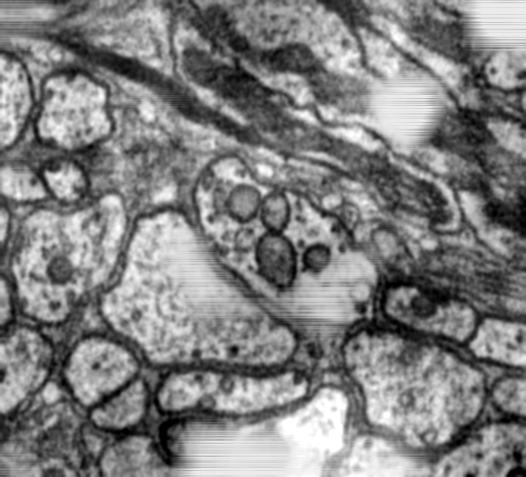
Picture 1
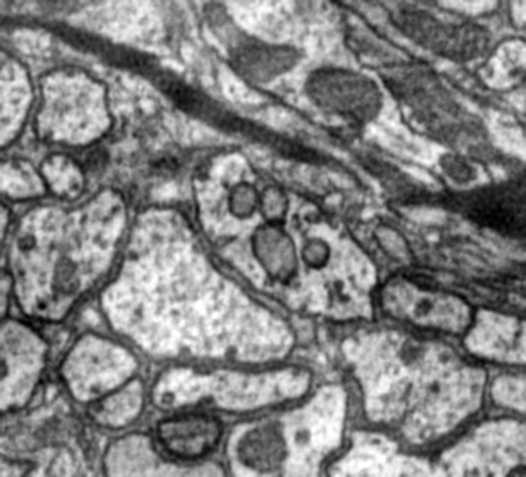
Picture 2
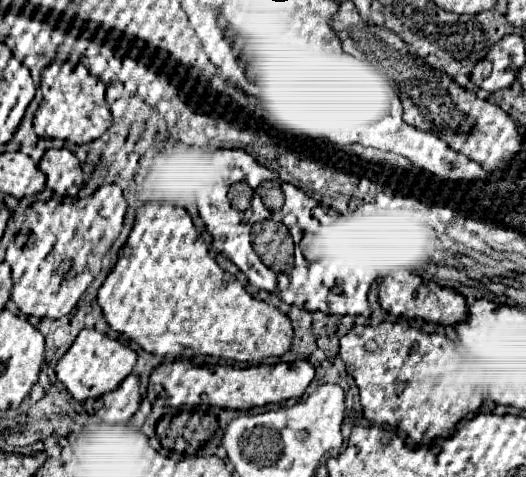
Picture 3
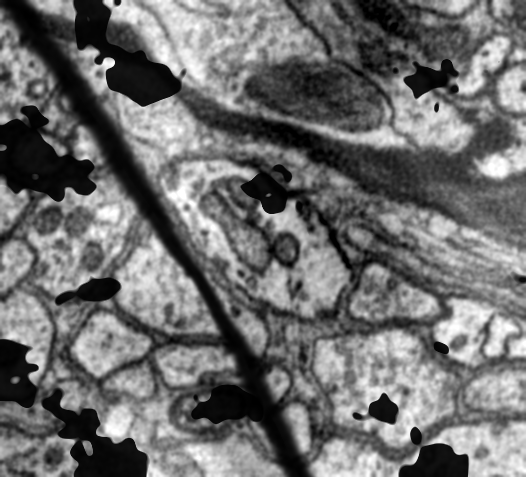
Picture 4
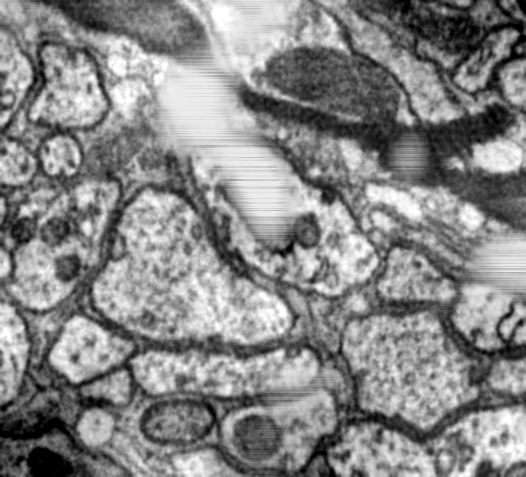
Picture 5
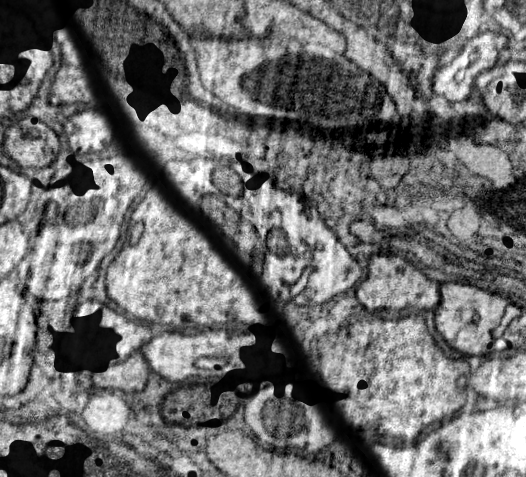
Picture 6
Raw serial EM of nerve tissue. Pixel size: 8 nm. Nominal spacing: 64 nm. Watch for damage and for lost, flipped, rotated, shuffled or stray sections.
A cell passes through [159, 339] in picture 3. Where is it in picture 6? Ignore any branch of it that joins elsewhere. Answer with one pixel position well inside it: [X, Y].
[183, 271]

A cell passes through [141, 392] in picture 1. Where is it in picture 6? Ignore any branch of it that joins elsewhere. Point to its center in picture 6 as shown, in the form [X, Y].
[131, 375]

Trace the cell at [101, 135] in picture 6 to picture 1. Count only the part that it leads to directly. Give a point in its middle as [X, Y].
[68, 184]

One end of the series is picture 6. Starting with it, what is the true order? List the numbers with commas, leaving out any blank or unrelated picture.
6, 5, 4, 3, 2, 1

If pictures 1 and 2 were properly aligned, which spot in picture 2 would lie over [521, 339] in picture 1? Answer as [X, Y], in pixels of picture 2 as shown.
[521, 339]

